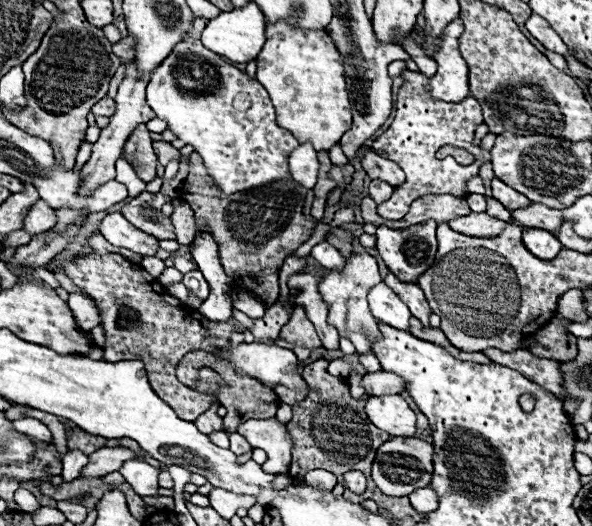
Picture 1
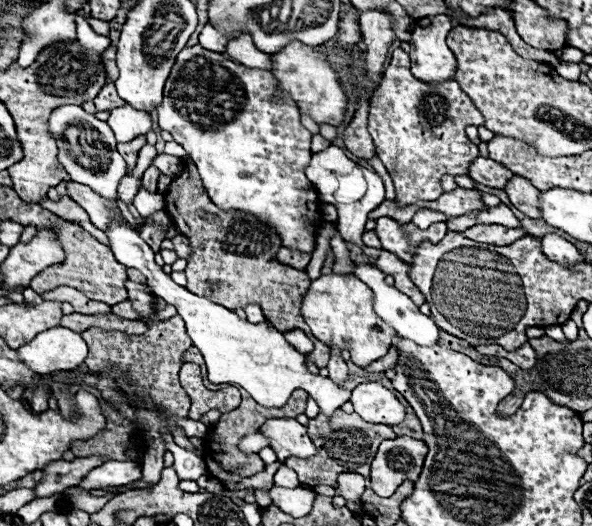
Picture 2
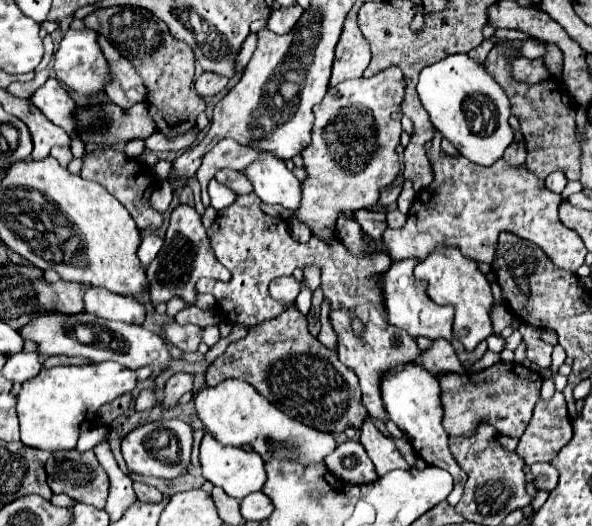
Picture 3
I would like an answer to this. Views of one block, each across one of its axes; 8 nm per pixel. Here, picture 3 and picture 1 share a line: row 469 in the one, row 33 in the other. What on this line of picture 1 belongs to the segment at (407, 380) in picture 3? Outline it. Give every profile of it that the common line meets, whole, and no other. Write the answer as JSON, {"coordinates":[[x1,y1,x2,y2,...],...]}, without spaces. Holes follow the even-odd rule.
{"coordinates":[[460,18,452,20,444,28,444,36,438,42,434,52,434,60,438,62,438,72,428,78,430,96,444,102,460,102,464,100,468,90,468,66,458,52,458,38,464,32]]}

